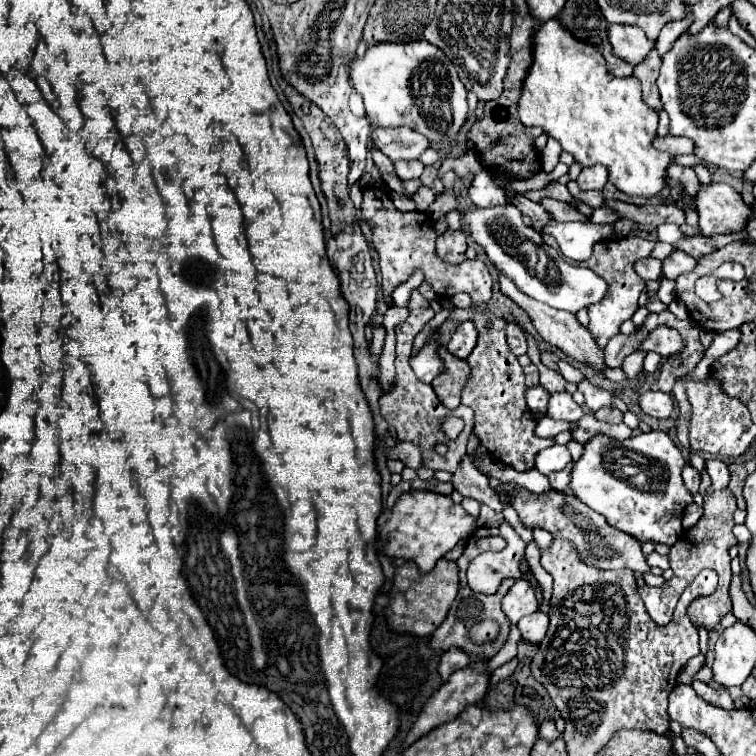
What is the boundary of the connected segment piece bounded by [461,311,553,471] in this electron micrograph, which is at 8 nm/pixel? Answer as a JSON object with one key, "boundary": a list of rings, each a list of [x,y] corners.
{"boundary":[[[489,311],[475,313],[473,323],[479,331],[479,341],[471,351],[471,355],[467,357],[471,375],[461,391],[461,403],[469,405],[475,411],[475,433],[481,445],[485,445],[495,459],[521,471],[533,469],[535,455],[541,449],[551,447],[553,439],[539,439],[533,433],[535,417],[527,409],[523,395],[527,389],[523,367],[519,365],[517,357],[511,353],[505,339],[507,323]]]}

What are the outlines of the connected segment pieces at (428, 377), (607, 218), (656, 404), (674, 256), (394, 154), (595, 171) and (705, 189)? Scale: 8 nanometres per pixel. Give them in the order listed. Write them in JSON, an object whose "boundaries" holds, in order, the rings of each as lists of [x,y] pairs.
{"boundaries":[[[[435,337],[411,359],[411,367],[413,367],[415,375],[417,375],[417,379],[423,381],[423,383],[431,383],[439,375],[441,359],[437,355]]],[[[599,207],[599,209],[595,209],[593,211],[593,215],[591,215],[591,221],[593,223],[615,223],[619,217],[609,209],[609,207]]],[[[647,391],[645,395],[641,395],[639,405],[643,413],[659,419],[667,419],[673,413],[673,397],[661,391]]],[[[673,251],[665,261],[663,261],[663,275],[671,281],[675,281],[681,273],[693,271],[697,267],[697,259],[683,253],[683,251]]],[[[377,127],[371,137],[375,147],[381,149],[391,161],[419,159],[419,155],[429,147],[427,139],[423,139],[423,135],[411,131],[409,127],[401,127],[401,129]]],[[[593,165],[593,167],[583,169],[579,179],[577,179],[577,183],[579,183],[579,187],[583,191],[587,191],[587,189],[603,189],[607,181],[609,181],[609,171],[603,165]]],[[[725,183],[701,185],[695,195],[695,205],[699,211],[699,227],[703,235],[741,231],[751,213],[741,195]]]]}

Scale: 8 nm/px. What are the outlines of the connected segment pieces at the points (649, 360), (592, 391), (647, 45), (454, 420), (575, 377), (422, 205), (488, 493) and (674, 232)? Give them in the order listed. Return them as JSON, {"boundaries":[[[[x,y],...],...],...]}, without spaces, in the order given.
{"boundaries":[[[[647,353],[645,363],[643,363],[643,369],[645,369],[647,373],[655,373],[655,371],[661,367],[661,363],[663,363],[663,357],[661,357],[661,355],[657,355],[657,353]]],[[[583,381],[583,383],[579,385],[579,391],[585,395],[585,405],[587,405],[587,409],[589,409],[591,413],[599,411],[601,407],[613,407],[613,399],[615,399],[615,397],[613,397],[609,391],[591,385],[589,381]]],[[[611,25],[607,31],[607,39],[611,41],[615,55],[627,59],[631,65],[643,61],[647,51],[655,47],[655,43],[649,41],[647,35],[643,35],[643,31],[639,31],[639,27],[635,25]]],[[[449,417],[449,419],[445,419],[443,429],[445,429],[445,435],[449,439],[455,439],[462,431],[462,420],[457,417]]],[[[562,359],[559,360],[558,367],[567,382],[579,383],[584,379],[584,375],[578,369],[573,368],[572,365]]],[[[421,186],[412,196],[418,211],[426,212],[429,206],[435,201],[435,194],[427,187]]],[[[469,457],[463,459],[463,463],[459,465],[459,471],[455,471],[451,483],[463,497],[473,497],[479,503],[485,503],[495,511],[503,509],[499,495],[489,487],[487,477],[469,461]]],[[[665,223],[657,227],[658,240],[674,245],[684,238],[684,234],[677,228],[677,225]]]]}

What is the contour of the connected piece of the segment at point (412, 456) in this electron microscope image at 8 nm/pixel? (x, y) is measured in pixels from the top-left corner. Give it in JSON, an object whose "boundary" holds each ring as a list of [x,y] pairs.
{"boundary":[[[399,443],[397,447],[391,447],[391,451],[387,453],[391,459],[401,459],[407,467],[411,469],[419,469],[423,467],[423,457],[421,457],[421,447],[417,447],[415,443]]]}

